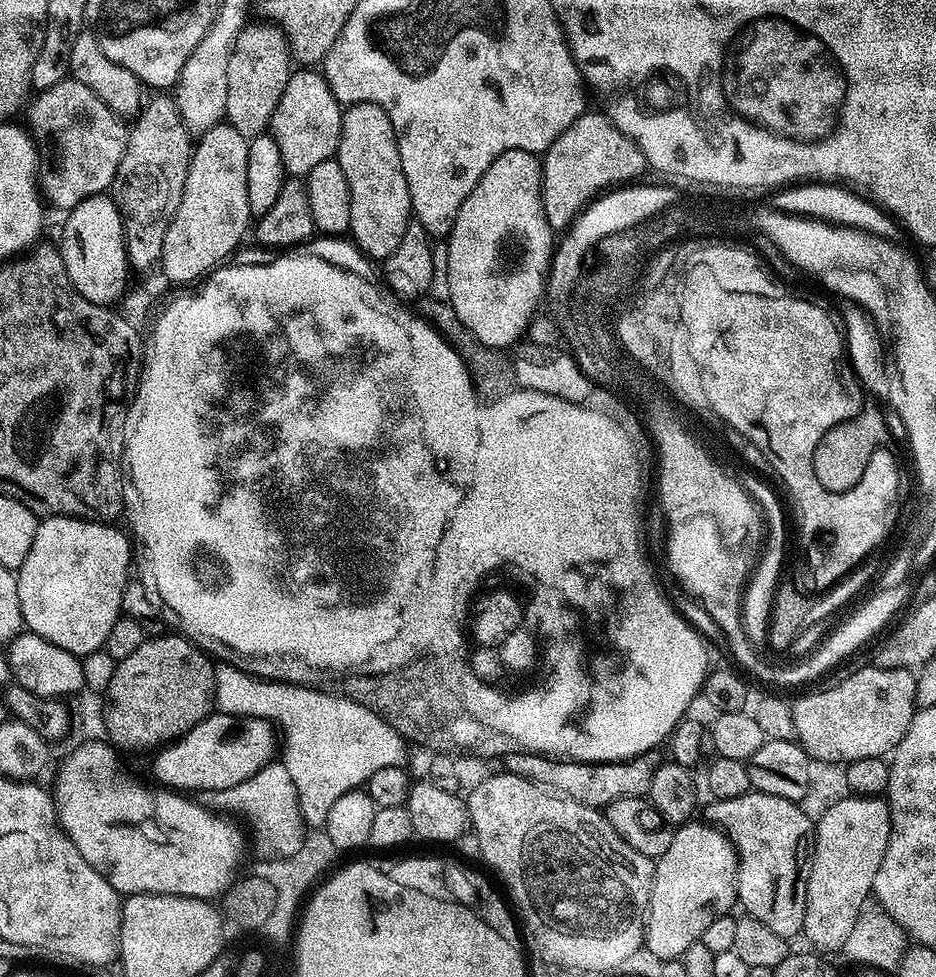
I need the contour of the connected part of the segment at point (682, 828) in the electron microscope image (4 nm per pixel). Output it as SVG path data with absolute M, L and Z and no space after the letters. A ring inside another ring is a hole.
M689 822L687 824L679 825L673 831L670 838L670 847L666 849L666 854L662 854L658 857L654 864L654 871L652 873L652 896L648 899L648 911L646 913L646 923L644 925L644 943L643 947L648 948L648 952L652 955L652 958L656 960L674 960L684 955L686 946L690 946L694 941L701 939L706 930L706 926L710 926L710 922L714 922L714 918L719 916L729 915L733 911L734 905L737 903L738 897L736 894L736 851L732 848L732 843L729 842L727 836L720 831L719 828L707 823L701 822Z

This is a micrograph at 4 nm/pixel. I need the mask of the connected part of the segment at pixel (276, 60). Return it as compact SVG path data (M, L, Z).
M252 22L242 30L230 54L230 70L226 70L226 120L245 138L262 136L269 131L272 112L294 71L294 61L283 29L275 22L263 23Z

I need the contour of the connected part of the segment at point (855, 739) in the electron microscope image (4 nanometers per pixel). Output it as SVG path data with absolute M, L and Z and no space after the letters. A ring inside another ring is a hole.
M860 668L852 672L841 684L812 692L792 704L792 717L796 726L796 740L814 760L825 760L847 766L858 758L887 757L896 751L898 742L910 730L910 722L917 710L916 682L918 676L910 668Z

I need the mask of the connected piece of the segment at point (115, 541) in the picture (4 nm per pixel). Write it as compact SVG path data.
M46 516L40 520L30 554L26 554L26 562L22 562L16 572L18 602L27 631L81 658L105 647L111 630L122 617L122 598L130 583L128 567L134 564L133 541L123 527L116 526L112 522L82 520L78 516Z

